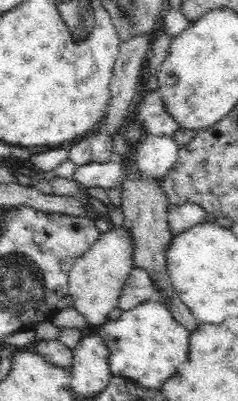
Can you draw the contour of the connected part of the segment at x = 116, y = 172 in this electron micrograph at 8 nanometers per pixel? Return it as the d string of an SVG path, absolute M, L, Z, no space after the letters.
M116 159L105 163L92 163L86 166L81 166L75 172L73 179L78 184L90 187L99 187L105 190L122 186L124 176L128 170L124 170L124 164Z

